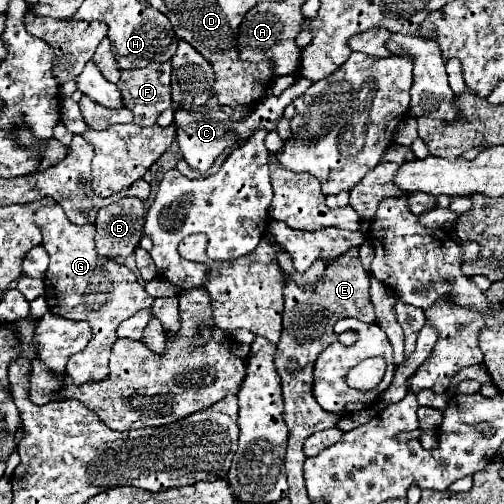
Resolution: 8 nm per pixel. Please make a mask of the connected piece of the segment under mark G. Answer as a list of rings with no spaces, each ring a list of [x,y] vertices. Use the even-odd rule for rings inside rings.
[[[60,204],[38,208],[34,212],[34,224],[40,228],[44,238],[42,246],[50,256],[50,266],[44,276],[46,302],[50,312],[68,320],[86,320],[92,328],[90,344],[84,348],[84,352],[78,352],[68,360],[66,372],[74,384],[102,380],[108,376],[108,358],[116,340],[118,324],[140,310],[150,312],[154,298],[138,284],[134,272],[128,266],[96,252],[94,224],[72,224]]]

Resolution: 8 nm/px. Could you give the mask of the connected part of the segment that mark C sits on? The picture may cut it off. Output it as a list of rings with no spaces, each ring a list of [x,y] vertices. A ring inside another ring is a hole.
[[[296,76],[296,80],[294,80],[292,86],[288,86],[280,96],[268,96],[268,98],[264,98],[264,102],[260,106],[256,106],[252,110],[252,114],[248,118],[244,118],[244,120],[232,120],[222,110],[208,110],[208,112],[186,112],[186,110],[178,110],[174,114],[176,140],[178,140],[178,146],[180,146],[180,152],[182,152],[184,160],[192,168],[196,168],[200,172],[206,172],[224,150],[228,150],[232,146],[244,144],[260,128],[262,130],[274,130],[278,118],[284,112],[284,108],[292,102],[292,98],[298,98],[300,94],[304,94],[310,88],[310,84],[312,84],[310,78]]]

